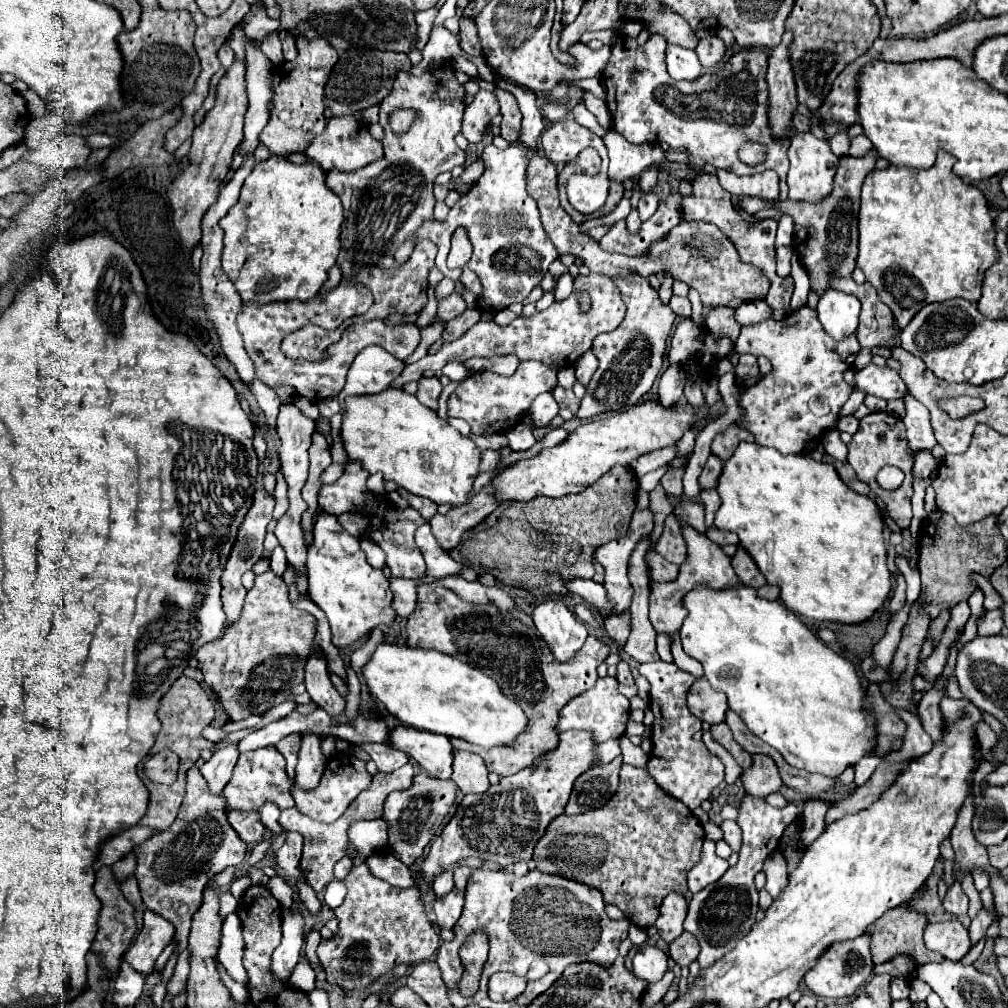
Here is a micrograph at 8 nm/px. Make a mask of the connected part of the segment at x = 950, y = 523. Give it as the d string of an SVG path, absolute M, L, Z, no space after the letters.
M941 509L933 511L929 517L923 519L919 531L919 559L917 559L917 569L921 573L919 601L925 603L921 611L925 611L929 619L935 619L943 609L951 609L953 605L967 601L971 593L979 587L971 579L971 573L979 573L985 579L989 579L991 573L1005 563L1005 559L1007 541L1003 539L997 527L995 515L989 515L979 523L961 527L945 511Z

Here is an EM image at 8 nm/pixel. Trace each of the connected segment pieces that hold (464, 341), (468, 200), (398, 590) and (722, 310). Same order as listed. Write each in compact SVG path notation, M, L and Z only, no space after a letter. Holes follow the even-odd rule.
M591 273L587 277L579 275L575 281L575 289L577 291L573 291L569 299L565 299L561 303L553 303L549 309L535 313L533 317L517 317L505 329L497 327L493 321L487 321L487 323L479 321L461 339L445 343L435 355L425 355L421 361L405 365L401 375L389 387L401 387L409 381L419 381L419 377L425 371L439 371L449 361L467 361L471 357L517 355L519 361L535 359L553 369L571 367L585 351L591 349L591 343L599 333L617 329L625 317L625 303L621 301L621 293L611 277L597 275L597 273ZM581 289L585 289L585 293L591 295L593 305L591 305L589 313L581 313L581 309L577 309L577 293L581 293Z
M497 79L497 85L513 93L519 107L523 109L521 141L509 145L507 149L497 149L495 145L487 145L481 155L481 159L485 161L485 173L471 187L471 191L461 195L461 199L451 207L447 219L427 221L393 253L397 263L405 263L415 247L415 239L423 239L423 237L431 239L439 249L435 259L437 269L444 277L458 280L462 269L449 269L445 261L451 249L451 237L455 229L463 227L473 245L473 255L467 267L475 271L483 283L483 293L477 299L477 307L481 311L501 311L511 303L523 303L529 297L529 293L541 283L549 265L559 257L555 245L549 241L549 237L543 231L543 225L537 213L537 203L525 193L525 157L537 151L539 133L543 133L545 129L541 113L535 103L535 93L507 79Z
M424 575L419 579L400 579L393 577L386 577L390 583L390 589L393 593L394 599L391 606L395 609L397 615L407 618L416 608L416 594L417 587L420 584L427 584L435 582L436 579Z
M715 307L711 309L711 313L705 319L707 329L711 331L711 335L715 339L721 337L729 337L733 343L737 339L737 333L741 329L741 325L735 321L735 309L731 307Z

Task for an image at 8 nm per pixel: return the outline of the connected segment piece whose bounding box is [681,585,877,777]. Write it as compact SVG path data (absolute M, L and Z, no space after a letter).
M739 585L737 589L727 589L727 591L711 591L711 589L697 587L695 591L685 595L683 605L689 609L689 615L687 615L687 619L683 621L683 627L681 627L683 651L703 665L705 677L713 685L713 689L723 691L729 697L729 709L733 709L759 739L763 739L765 743L775 747L785 757L785 761L789 765L793 765L797 769L805 769L809 773L821 773L821 775L827 775L827 777L839 777L847 767L855 767L861 757L865 757L865 755L869 755L869 753L873 753L877 749L877 719L875 719L875 711L873 711L871 705L865 705L867 691L861 685L861 679L857 675L855 665L849 659L845 659L843 655L835 653L825 643L821 643L805 627L805 623L793 611L789 611L781 601L759 599L753 587Z

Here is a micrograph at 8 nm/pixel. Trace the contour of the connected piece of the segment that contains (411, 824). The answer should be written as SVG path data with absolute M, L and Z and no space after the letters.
M425 773L415 775L413 785L405 791L393 791L385 801L385 813L383 821L387 823L389 831L389 845L393 855L405 863L407 867L413 865L421 855L425 845L433 839L437 829L443 823L443 817L449 813L453 801L457 795L457 785L453 785L451 779L441 781L435 777L429 777Z

